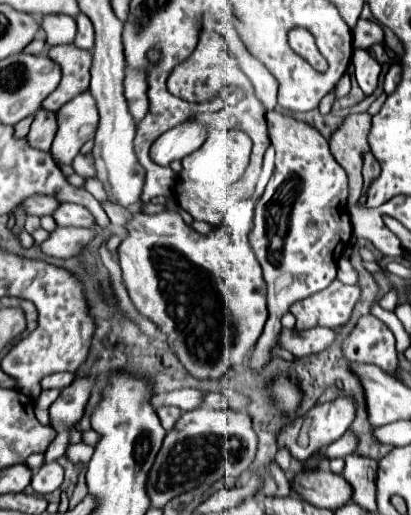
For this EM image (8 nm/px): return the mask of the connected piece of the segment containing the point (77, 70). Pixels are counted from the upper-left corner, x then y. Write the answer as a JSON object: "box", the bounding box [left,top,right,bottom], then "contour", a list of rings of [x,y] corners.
{"box":[42,45,92,111],"contour":[[[56,45],[48,49],[48,57],[62,67],[62,83],[44,99],[42,107],[58,111],[62,103],[74,99],[82,91],[88,91],[92,53],[82,51],[76,45]]]}

